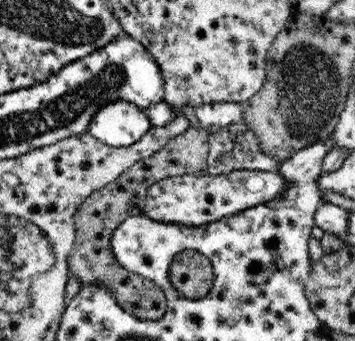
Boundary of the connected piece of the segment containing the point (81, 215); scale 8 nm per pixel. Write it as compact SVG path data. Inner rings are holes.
M189 127L183 134L170 138L161 150L149 158L138 160L117 180L90 194L78 208L75 216L76 242L68 254L70 274L79 278L80 286L104 284L112 292L121 310L139 320L157 320L165 314L165 296L155 284L143 284L141 275L121 267L111 251L113 230L127 218L143 216L148 188L158 180L172 176L197 175L207 168L209 141L203 131Z

